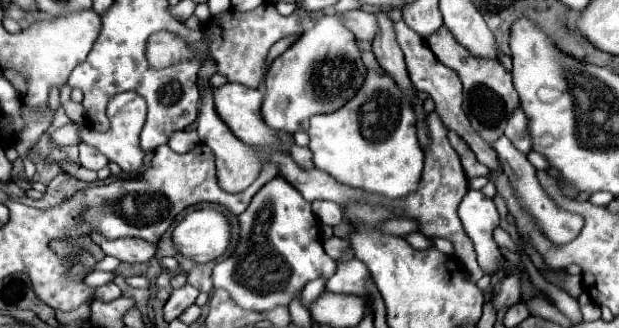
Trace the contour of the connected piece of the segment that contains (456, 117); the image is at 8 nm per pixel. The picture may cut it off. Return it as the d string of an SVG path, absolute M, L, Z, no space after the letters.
M395 22L393 30L397 36L397 44L405 54L405 62L407 62L407 70L409 70L409 78L411 78L413 86L421 88L435 100L435 112L443 118L443 124L449 130L455 130L469 144L469 148L475 152L475 156L481 164L485 164L489 170L501 170L499 158L497 158L493 146L489 142L483 142L483 138L479 138L479 134L475 134L475 130L471 130L471 122L467 122L467 116L463 114L463 106L461 106L463 104L463 88L459 82L459 76L453 70L449 70L447 66L443 66L435 58L431 48L425 44L425 40L419 38L419 34L415 34L413 30L409 30L409 26L405 22Z

